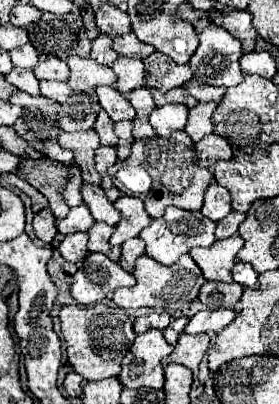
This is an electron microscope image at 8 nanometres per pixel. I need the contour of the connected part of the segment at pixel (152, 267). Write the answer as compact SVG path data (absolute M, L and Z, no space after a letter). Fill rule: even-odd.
M184 254L176 264L172 266L162 266L156 260L152 260L150 256L140 256L140 260L136 260L134 266L134 278L136 278L136 286L132 288L120 288L114 292L112 300L118 308L156 308L156 310L178 310L180 306L192 302L198 298L198 290L200 286L206 282L206 278L202 276L200 268L196 266L196 262L190 258L190 254Z

